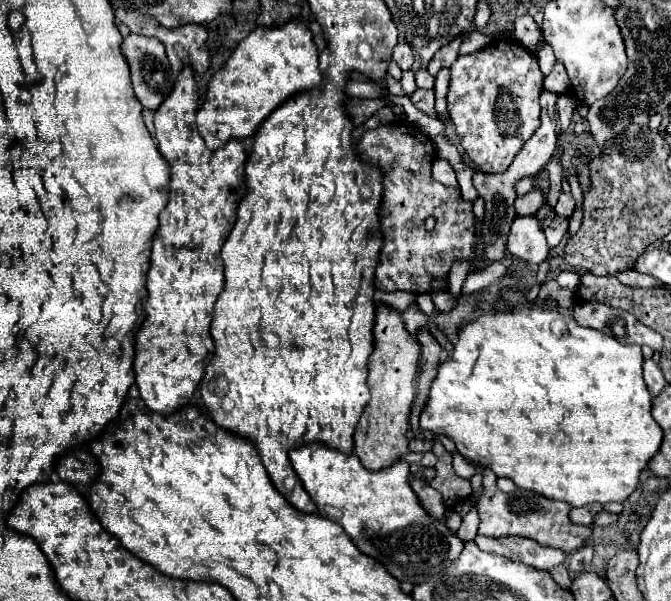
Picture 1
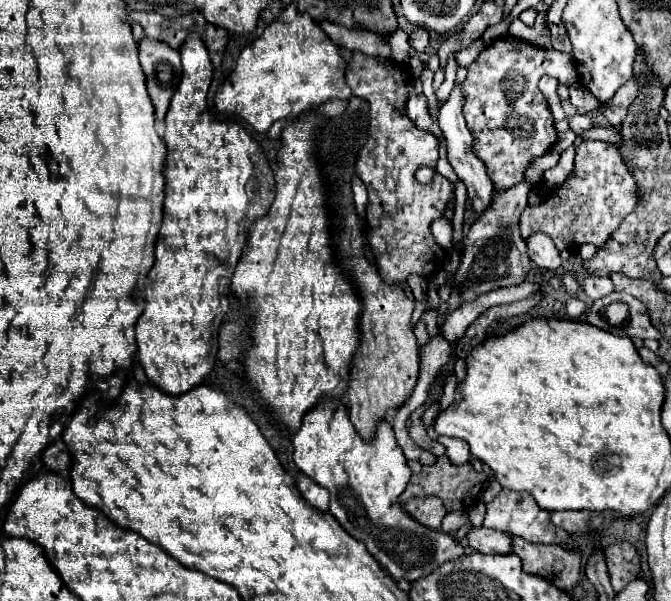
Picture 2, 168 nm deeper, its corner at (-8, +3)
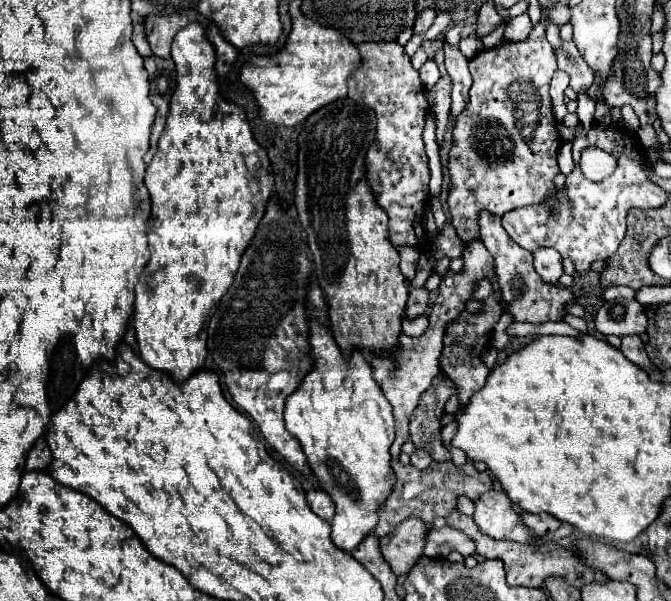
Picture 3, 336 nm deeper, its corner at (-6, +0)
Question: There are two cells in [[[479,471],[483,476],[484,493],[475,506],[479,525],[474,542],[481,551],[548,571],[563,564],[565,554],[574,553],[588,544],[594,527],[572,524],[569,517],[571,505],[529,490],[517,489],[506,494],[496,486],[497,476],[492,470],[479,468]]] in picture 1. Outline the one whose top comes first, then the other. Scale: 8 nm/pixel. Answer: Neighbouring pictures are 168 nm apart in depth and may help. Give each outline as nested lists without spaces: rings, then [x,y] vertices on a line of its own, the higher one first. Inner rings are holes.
[[[479,468],[483,476],[483,495],[475,508],[478,511],[478,535],[491,538],[502,536],[519,536],[534,540],[544,547],[560,549],[565,554],[574,553],[588,544],[594,527],[579,526],[570,522],[571,505],[559,500],[545,498],[537,492],[517,489],[506,494],[496,486],[497,476],[490,469]]]
[[[476,535],[477,548],[491,555],[504,556],[515,562],[533,566],[537,570],[550,570],[563,564],[565,552],[560,549],[544,547],[536,541],[519,536],[502,536],[491,538]]]

